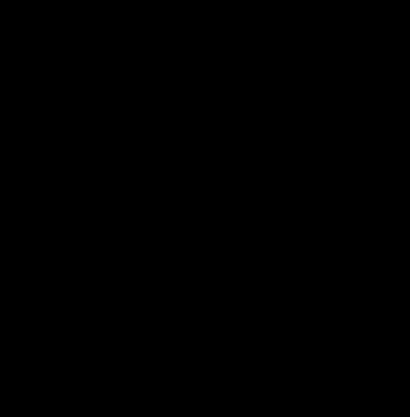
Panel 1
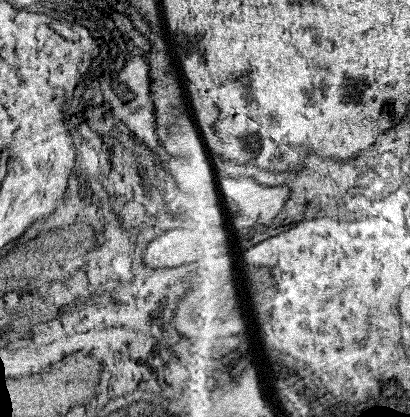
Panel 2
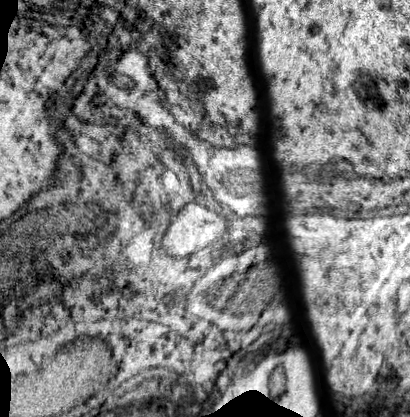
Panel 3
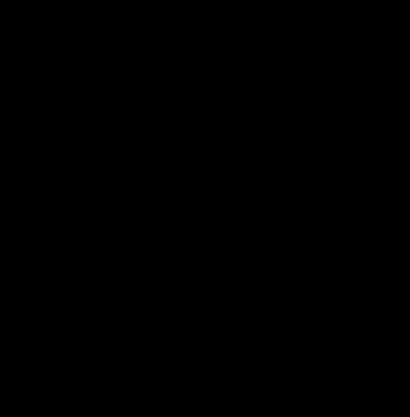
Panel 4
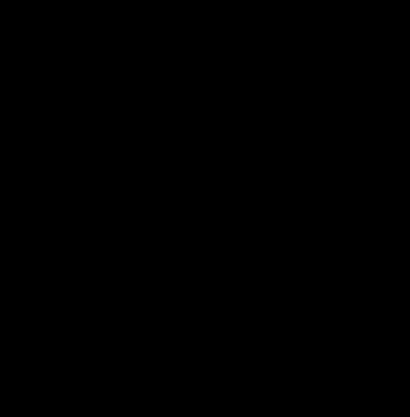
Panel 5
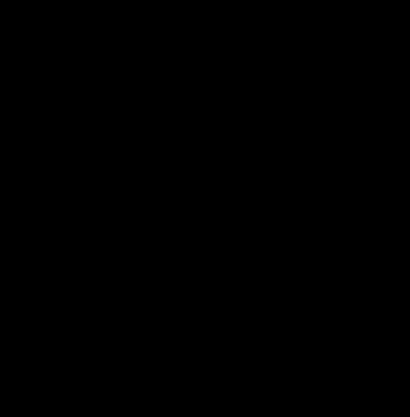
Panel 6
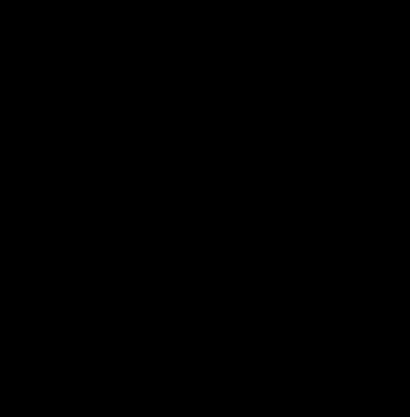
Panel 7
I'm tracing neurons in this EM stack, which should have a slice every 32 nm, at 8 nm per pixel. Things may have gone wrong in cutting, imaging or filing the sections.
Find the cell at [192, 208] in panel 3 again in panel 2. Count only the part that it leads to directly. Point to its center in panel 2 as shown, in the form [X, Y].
[176, 248]

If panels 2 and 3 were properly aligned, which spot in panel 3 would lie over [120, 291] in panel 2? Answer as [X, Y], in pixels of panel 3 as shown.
[140, 277]

